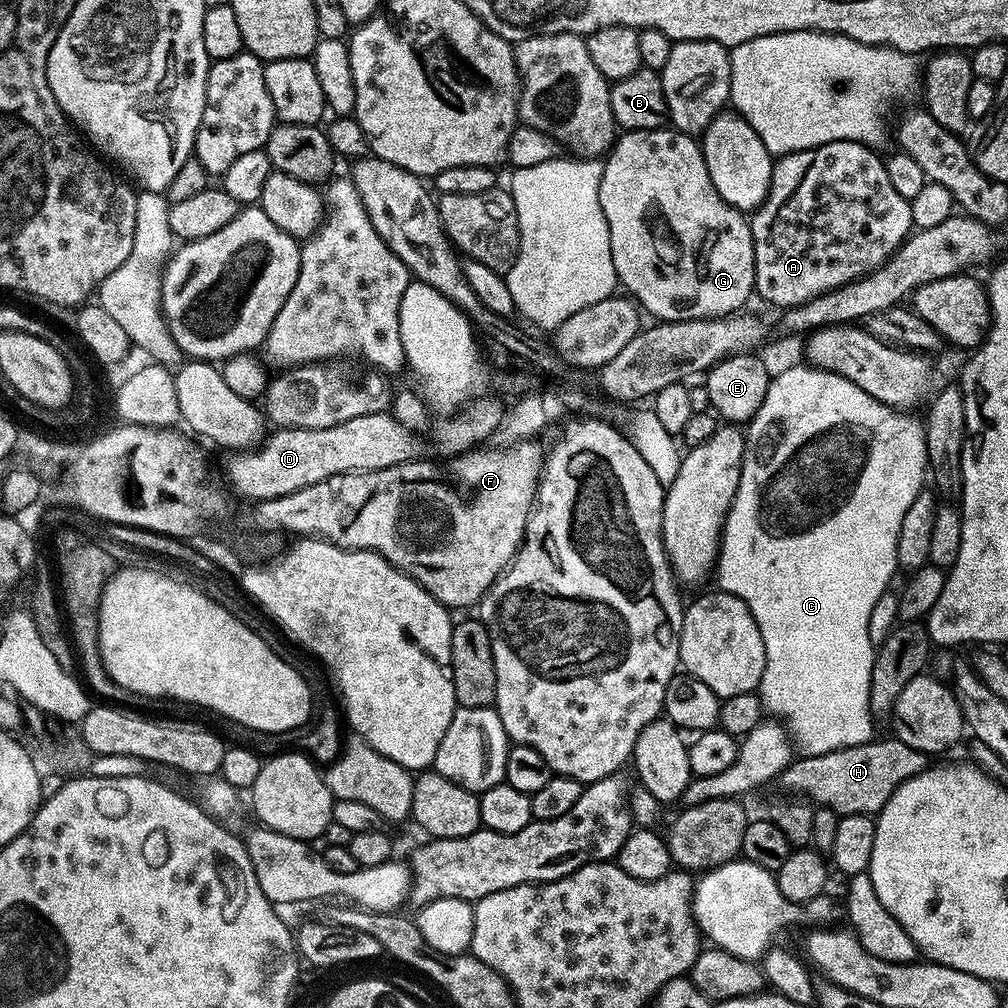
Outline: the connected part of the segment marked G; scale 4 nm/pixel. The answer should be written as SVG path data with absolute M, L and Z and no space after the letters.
M671 126L655 128L654 130L624 130L616 137L604 160L604 173L598 190L598 198L602 206L602 214L606 218L606 226L610 230L610 254L614 258L614 270L619 287L645 313L648 312L660 322L669 320L712 320L716 316L731 316L739 313L740 308L748 299L753 299L756 283L754 282L754 238L749 217L734 206L730 206L714 190L714 182L710 182L710 170L706 170L704 149L701 141L694 136L687 136L684 132L677 132Z

